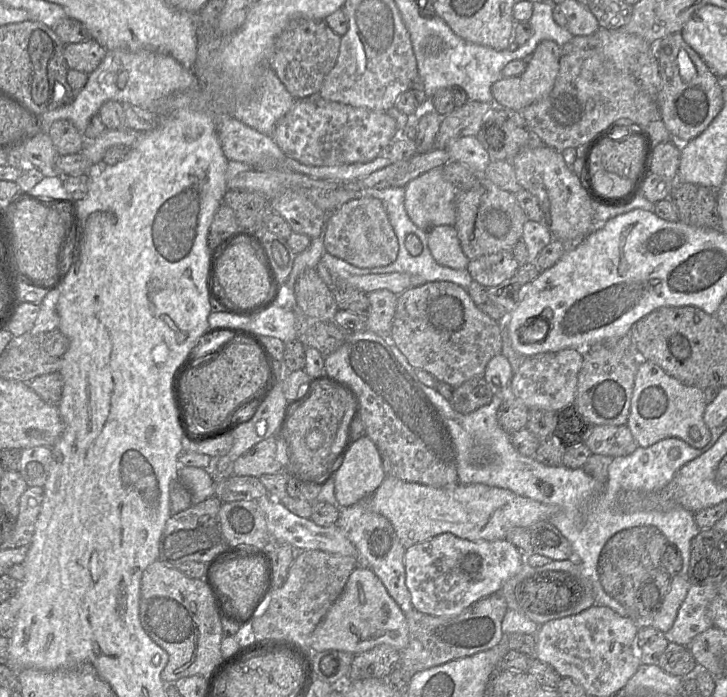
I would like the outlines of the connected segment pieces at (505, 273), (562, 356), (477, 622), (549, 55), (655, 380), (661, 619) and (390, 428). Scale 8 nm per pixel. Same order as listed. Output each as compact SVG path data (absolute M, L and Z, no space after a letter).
M500 251L470 260L466 270L473 281L489 288L511 278L519 266L511 251Z
M574 348L524 358L519 370L510 381L508 396L520 399L529 409L542 409L556 413L568 405L574 405L582 361L583 351Z
M499 593L476 601L457 616L433 616L413 608L404 613L409 629L409 642L399 652L396 666L409 673L417 673L496 646L504 640L502 621L507 610L506 601Z
M552 40L540 42L520 76L501 78L492 85L491 91L495 104L500 108L522 111L526 106L547 96L558 75L561 56L562 49L556 42Z
M641 360L635 375L626 425L642 448L666 438L678 438L693 448L701 449L711 440L711 433L703 418L706 406L703 389L683 384L653 362Z
M677 574L672 577L668 593L666 594L660 609L651 619L650 627L663 633L673 626L678 610L683 603L691 584L686 576Z
M366 330L351 332L343 345L324 357L324 372L333 376L354 393L358 407L356 415L358 414L364 424L366 436L373 441L379 451L386 477L395 477L406 482L419 483L432 487L444 487L458 482L457 448L448 429L447 419L424 393L422 387L425 385L417 380L414 373L408 373L405 370L403 365L398 361L394 350L386 343L382 336Z

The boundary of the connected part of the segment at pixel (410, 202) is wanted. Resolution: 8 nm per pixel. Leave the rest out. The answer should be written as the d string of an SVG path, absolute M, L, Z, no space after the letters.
M443 167L434 168L405 186L405 209L412 222L424 231L454 225L458 190L446 180Z

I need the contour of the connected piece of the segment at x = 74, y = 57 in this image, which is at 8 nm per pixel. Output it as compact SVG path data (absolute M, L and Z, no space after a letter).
M91 38L80 43L66 44L63 51L69 69L87 74L99 66L105 55L106 49Z

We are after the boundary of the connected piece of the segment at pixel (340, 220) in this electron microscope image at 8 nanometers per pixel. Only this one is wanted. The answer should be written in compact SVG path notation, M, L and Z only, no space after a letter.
M370 196L354 198L328 214L325 251L359 268L387 266L397 258L399 243L383 203Z

